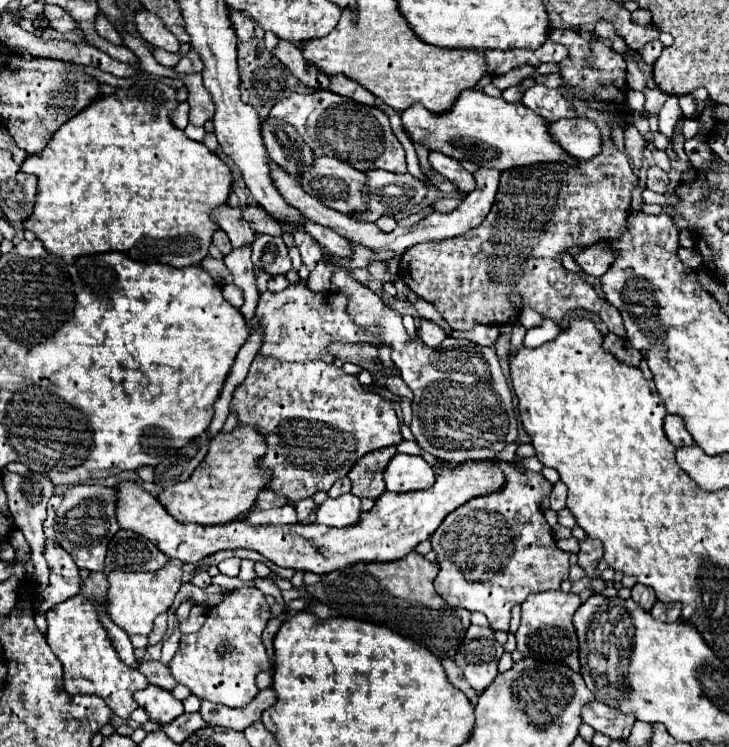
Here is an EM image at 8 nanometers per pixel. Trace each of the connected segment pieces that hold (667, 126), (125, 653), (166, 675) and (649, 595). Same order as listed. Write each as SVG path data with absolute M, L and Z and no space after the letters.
M669 96L669 100L659 110L657 118L659 118L659 132L665 134L667 138L671 138L673 128L677 124L677 120L681 118L681 108L679 108L679 102L677 102L677 96Z
M101 612L101 622L103 622L103 626L105 626L105 630L107 630L107 634L109 634L109 638L111 638L113 646L115 646L115 650L117 650L117 654L119 654L119 658L121 658L129 668L137 668L137 660L135 660L135 656L133 656L135 648L131 646L127 632L123 632L105 612Z
M139 662L139 672L145 674L145 678L151 684L155 684L155 686L159 686L163 690L171 692L177 686L177 682L171 676L169 668L165 664L161 664L161 662Z
M635 584L633 586L633 594L631 594L631 598L643 608L643 610L651 610L653 608L653 604L655 604L655 592L651 590L651 588L647 588L645 584Z

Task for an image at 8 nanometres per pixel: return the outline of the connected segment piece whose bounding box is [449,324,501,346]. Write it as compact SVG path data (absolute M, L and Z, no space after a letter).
M487 324L487 326L475 326L471 330L451 330L449 336L451 338L467 338L475 344L483 344L483 346L493 346L493 342L497 340L497 336L501 334L501 328L499 326L493 326L493 324Z

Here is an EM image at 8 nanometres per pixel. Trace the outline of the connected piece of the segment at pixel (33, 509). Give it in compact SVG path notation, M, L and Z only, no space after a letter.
M3 470L3 488L7 492L7 504L11 508L11 516L15 520L15 528L21 530L31 546L31 558L35 562L35 572L33 572L33 580L37 582L39 592L43 592L43 588L47 588L49 584L49 566L43 558L43 550L45 550L45 534L43 534L43 520L47 516L47 502L55 492L55 484L49 480L49 476L37 474L37 472L29 472L27 476L19 476L13 474L9 470Z

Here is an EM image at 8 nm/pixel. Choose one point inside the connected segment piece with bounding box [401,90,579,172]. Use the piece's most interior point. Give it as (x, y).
(490, 132)

